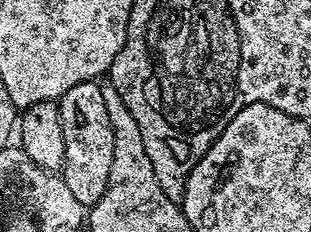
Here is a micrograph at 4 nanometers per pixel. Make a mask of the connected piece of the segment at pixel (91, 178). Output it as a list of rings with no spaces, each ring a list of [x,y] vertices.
[[[82,81],[74,89],[66,89],[59,99],[62,113],[62,137],[66,137],[66,157],[62,174],[70,194],[91,209],[106,193],[110,181],[110,165],[114,165],[114,125],[110,125],[110,113],[106,110],[106,97],[96,81]]]

